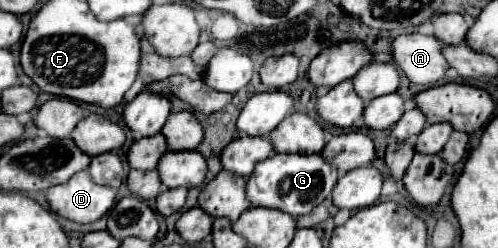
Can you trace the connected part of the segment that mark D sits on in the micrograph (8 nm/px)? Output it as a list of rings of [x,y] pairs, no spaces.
[[[88,170],[76,172],[68,182],[48,188],[46,200],[50,210],[72,222],[94,222],[108,214],[116,204],[116,190],[100,186]]]

